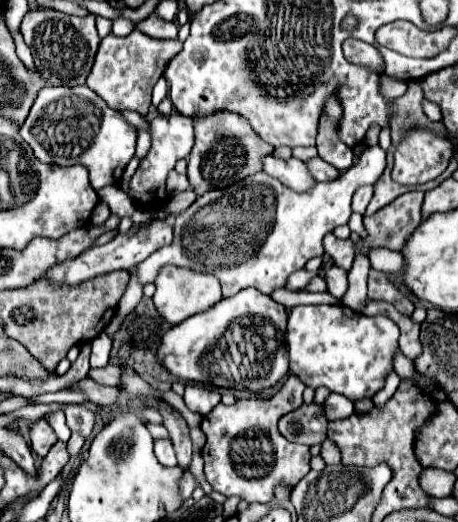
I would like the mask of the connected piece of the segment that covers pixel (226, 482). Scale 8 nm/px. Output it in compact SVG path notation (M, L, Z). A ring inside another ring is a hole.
M291 374L281 390L269 400L237 400L233 406L217 404L201 422L207 436L203 448L205 478L215 492L225 496L241 496L247 502L269 504L277 486L293 488L309 472L309 448L291 444L277 430L277 420L303 404L305 384Z

